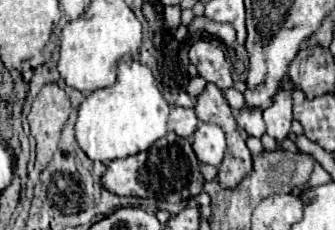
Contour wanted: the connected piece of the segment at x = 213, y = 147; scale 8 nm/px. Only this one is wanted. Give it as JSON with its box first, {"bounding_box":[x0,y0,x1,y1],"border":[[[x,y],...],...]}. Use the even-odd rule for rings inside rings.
{"bounding_box":[192,122,226,166],"border":[[[200,122],[196,132],[192,134],[192,148],[200,162],[220,166],[226,152],[224,132],[216,124]]]}

